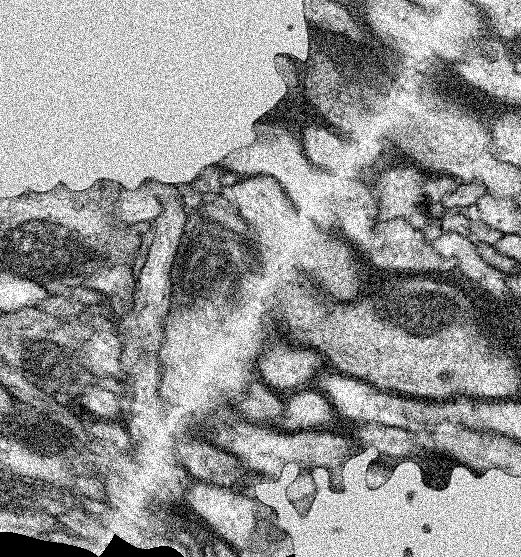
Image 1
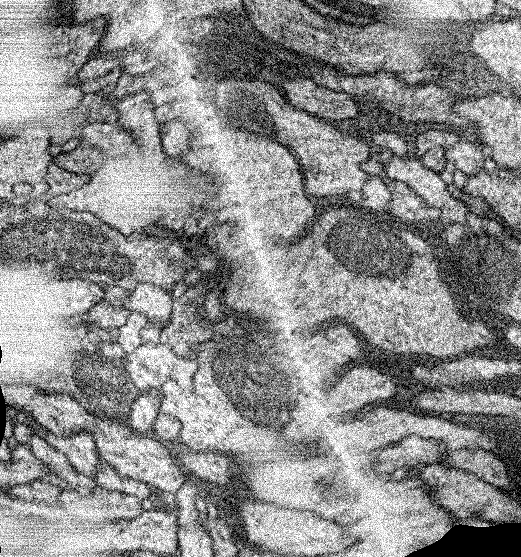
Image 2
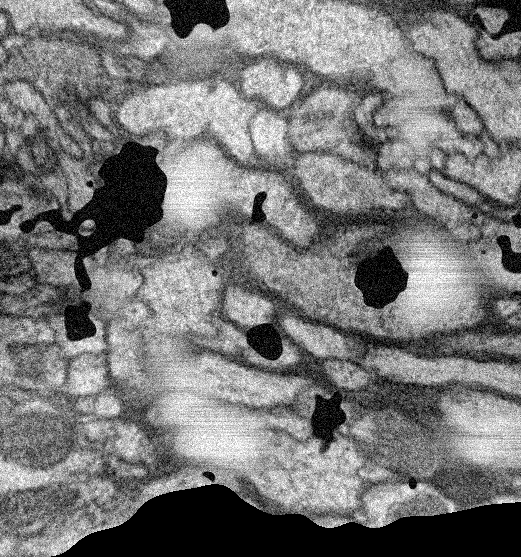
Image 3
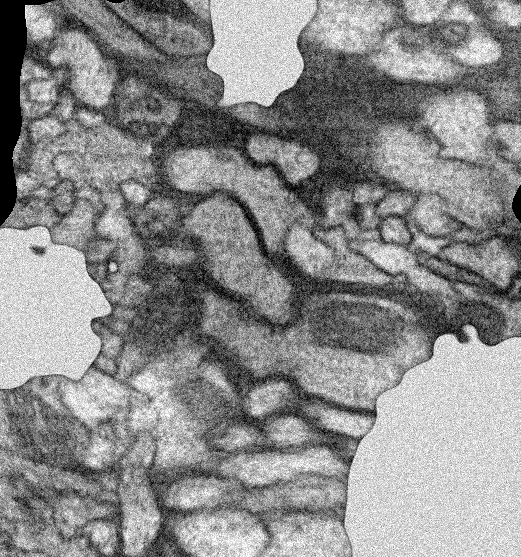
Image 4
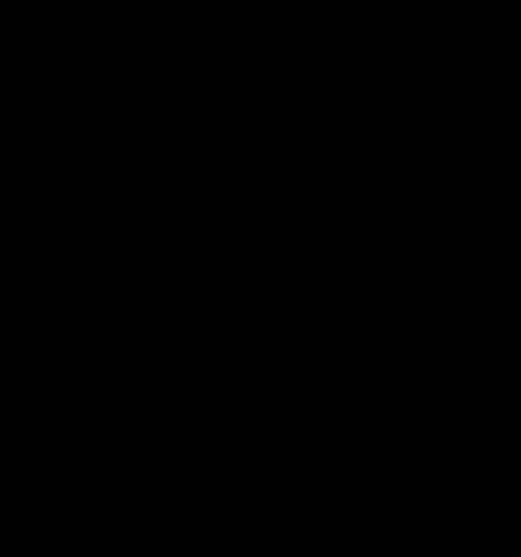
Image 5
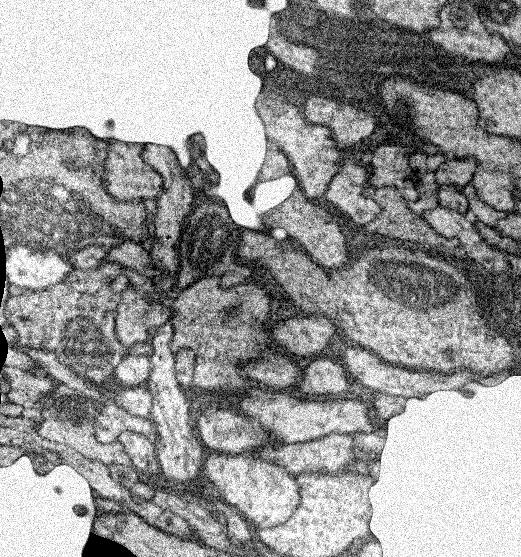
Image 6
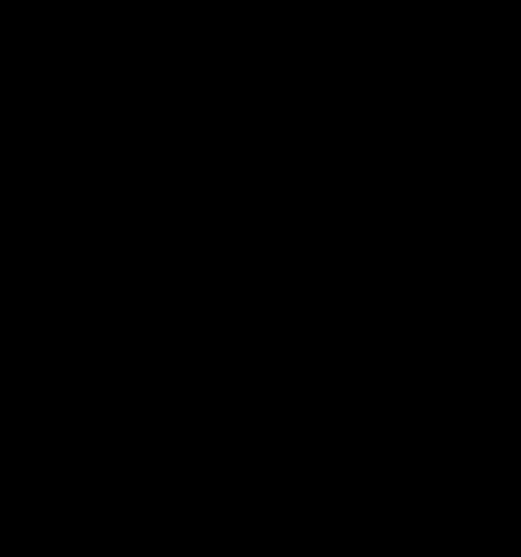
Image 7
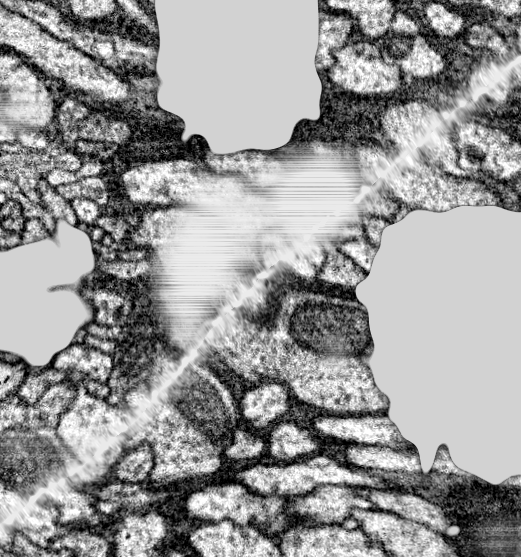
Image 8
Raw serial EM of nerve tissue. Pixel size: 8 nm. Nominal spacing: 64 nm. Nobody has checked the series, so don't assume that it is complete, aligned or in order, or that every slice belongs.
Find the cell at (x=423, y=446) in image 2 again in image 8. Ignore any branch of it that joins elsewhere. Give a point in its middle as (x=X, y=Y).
(x=330, y=506)

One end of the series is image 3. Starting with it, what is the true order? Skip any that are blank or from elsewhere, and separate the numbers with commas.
3, 1, 6, 4, 8, 2

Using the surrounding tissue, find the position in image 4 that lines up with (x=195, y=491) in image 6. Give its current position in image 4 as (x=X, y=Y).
(x=155, y=554)

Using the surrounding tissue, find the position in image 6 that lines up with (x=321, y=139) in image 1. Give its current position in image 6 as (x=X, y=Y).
(x=322, y=105)

